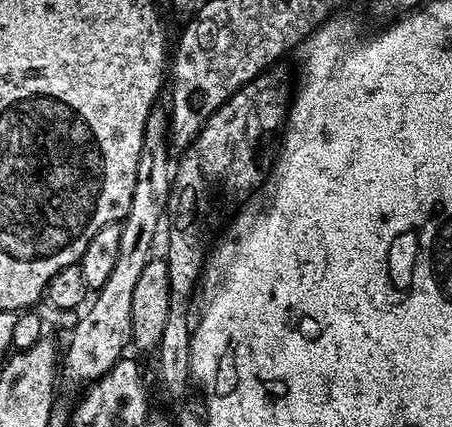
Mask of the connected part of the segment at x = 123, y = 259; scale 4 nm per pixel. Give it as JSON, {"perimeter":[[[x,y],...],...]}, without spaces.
{"perimeter":[[[161,108],[152,109],[146,119],[143,131],[143,150],[137,166],[137,182],[133,186],[133,198],[127,211],[127,217],[119,224],[121,242],[117,245],[117,260],[105,286],[94,293],[95,301],[86,305],[87,313],[75,324],[71,332],[71,341],[61,360],[62,375],[67,375],[71,384],[90,386],[103,377],[119,360],[124,359],[126,348],[131,341],[130,306],[137,278],[149,261],[153,259],[151,243],[159,232],[159,223],[163,220],[165,209],[172,192],[172,173],[167,172],[167,144],[169,148],[169,116]]]}

